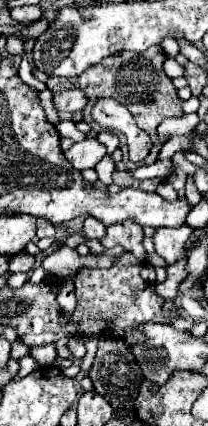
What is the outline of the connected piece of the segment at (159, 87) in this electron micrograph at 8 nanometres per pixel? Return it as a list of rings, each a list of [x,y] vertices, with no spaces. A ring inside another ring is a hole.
[[[152,46],[148,48],[144,54],[132,54],[132,52],[124,52],[124,54],[116,54],[116,56],[108,56],[104,58],[102,62],[98,62],[96,66],[90,66],[88,70],[84,70],[80,76],[76,78],[48,78],[46,80],[46,86],[58,94],[58,92],[64,92],[64,90],[84,90],[88,94],[88,106],[84,108],[84,120],[92,126],[92,130],[100,130],[98,124],[90,122],[90,108],[100,100],[100,98],[114,98],[118,102],[122,102],[130,114],[134,116],[136,124],[150,134],[152,138],[152,154],[150,158],[146,160],[146,164],[154,164],[158,160],[158,152],[164,144],[164,140],[160,142],[160,136],[156,132],[158,124],[164,120],[164,118],[172,118],[172,116],[182,116],[182,102],[176,94],[176,88],[172,86],[172,80],[164,74],[162,70],[162,64],[166,60],[166,54],[160,46]]]

